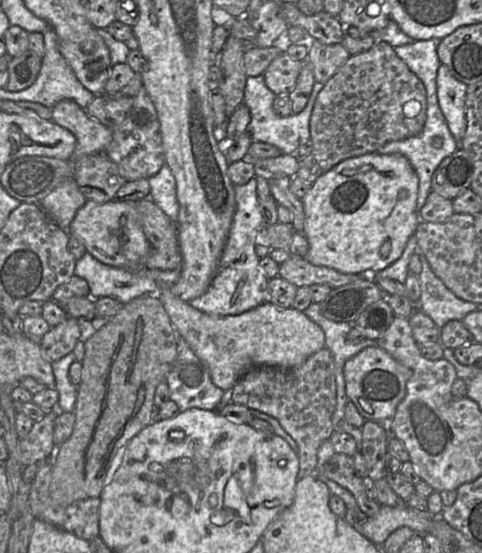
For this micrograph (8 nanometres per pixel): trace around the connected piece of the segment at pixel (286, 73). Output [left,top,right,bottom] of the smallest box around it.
[264,54,304,95]

